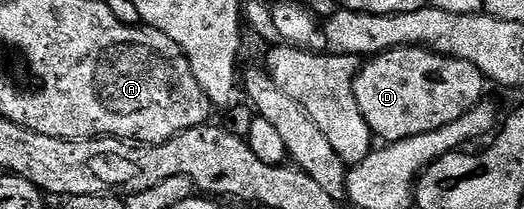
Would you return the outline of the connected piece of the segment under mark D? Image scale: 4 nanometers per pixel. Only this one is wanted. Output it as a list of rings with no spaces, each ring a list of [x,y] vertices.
[[[393,48],[389,52],[380,52],[378,56],[366,59],[353,79],[355,102],[369,131],[381,142],[415,138],[415,134],[427,134],[455,122],[457,118],[463,118],[467,110],[481,103],[486,95],[485,87],[485,75],[475,70],[471,62],[463,62],[454,56],[441,56],[428,48]]]

